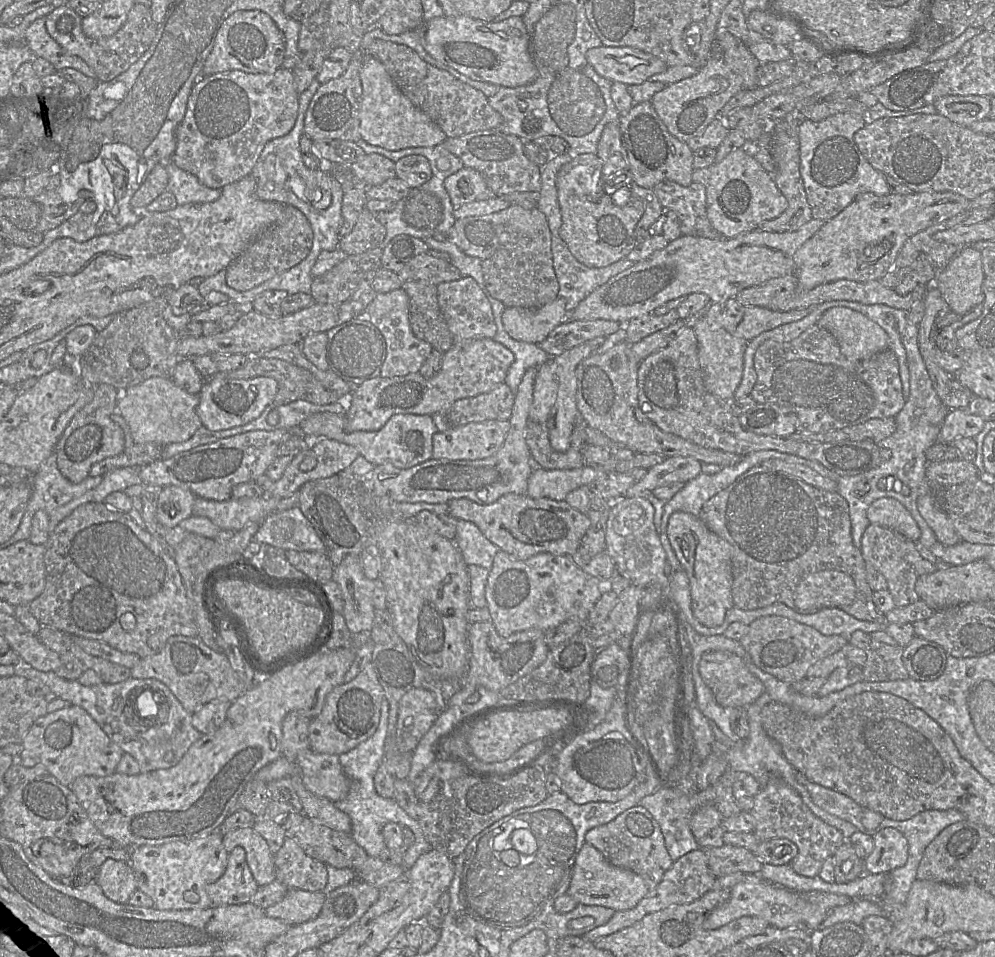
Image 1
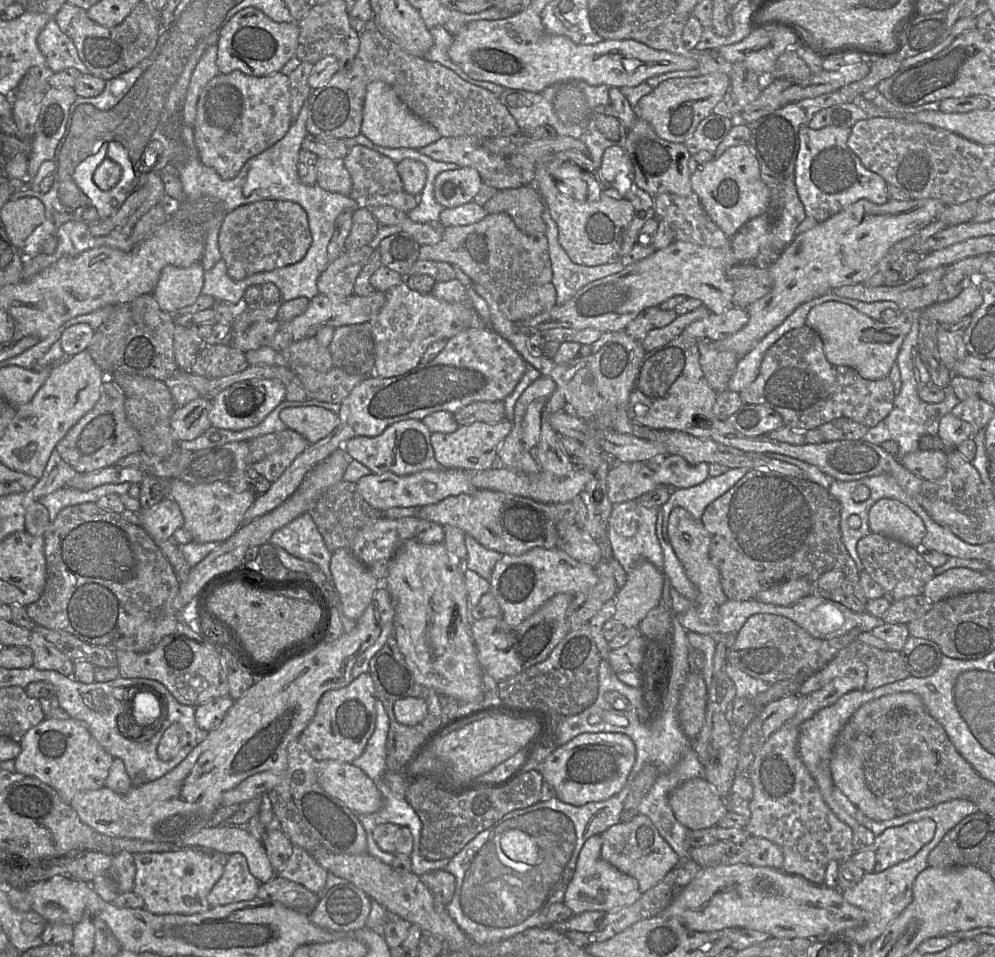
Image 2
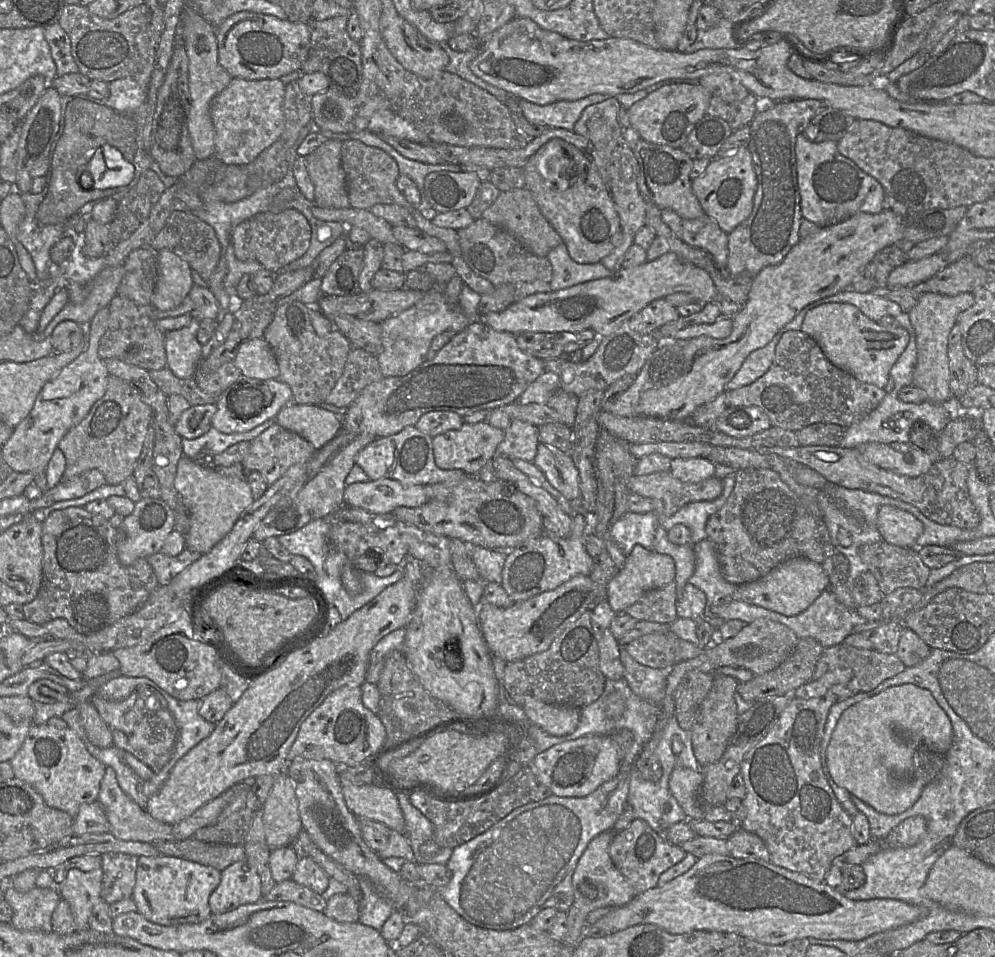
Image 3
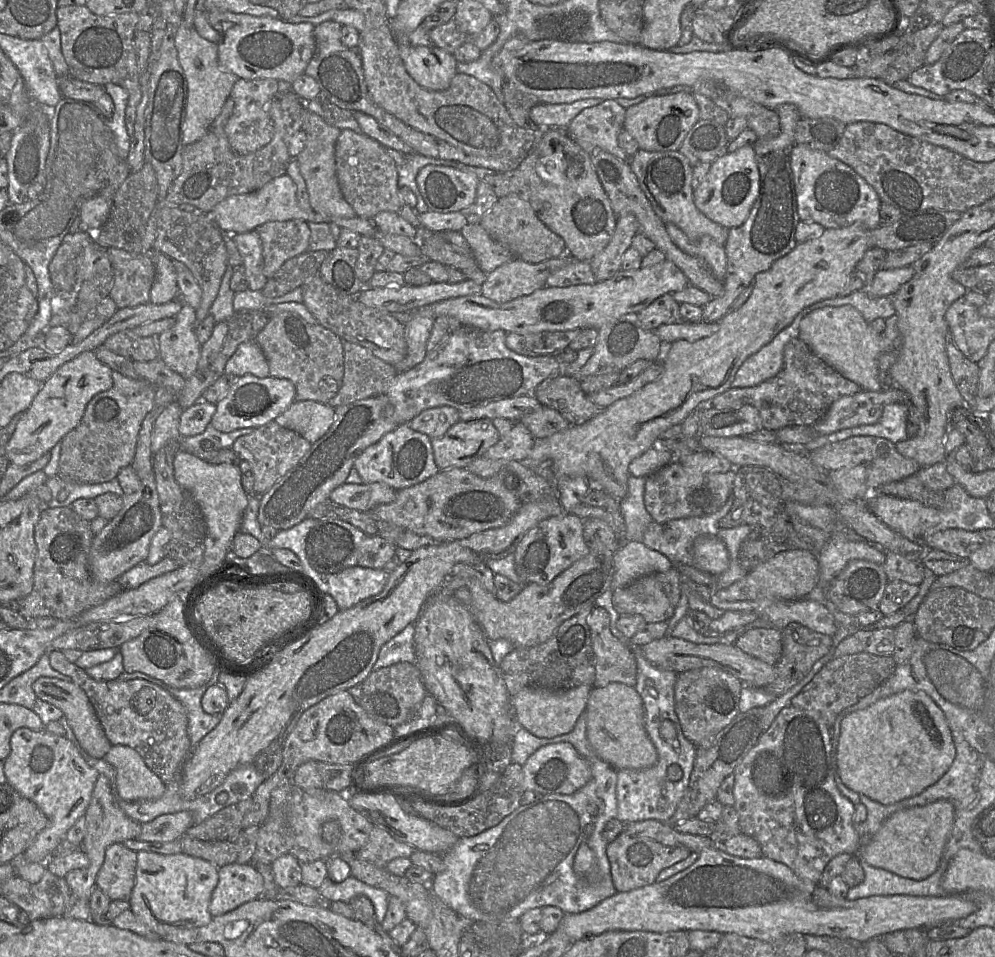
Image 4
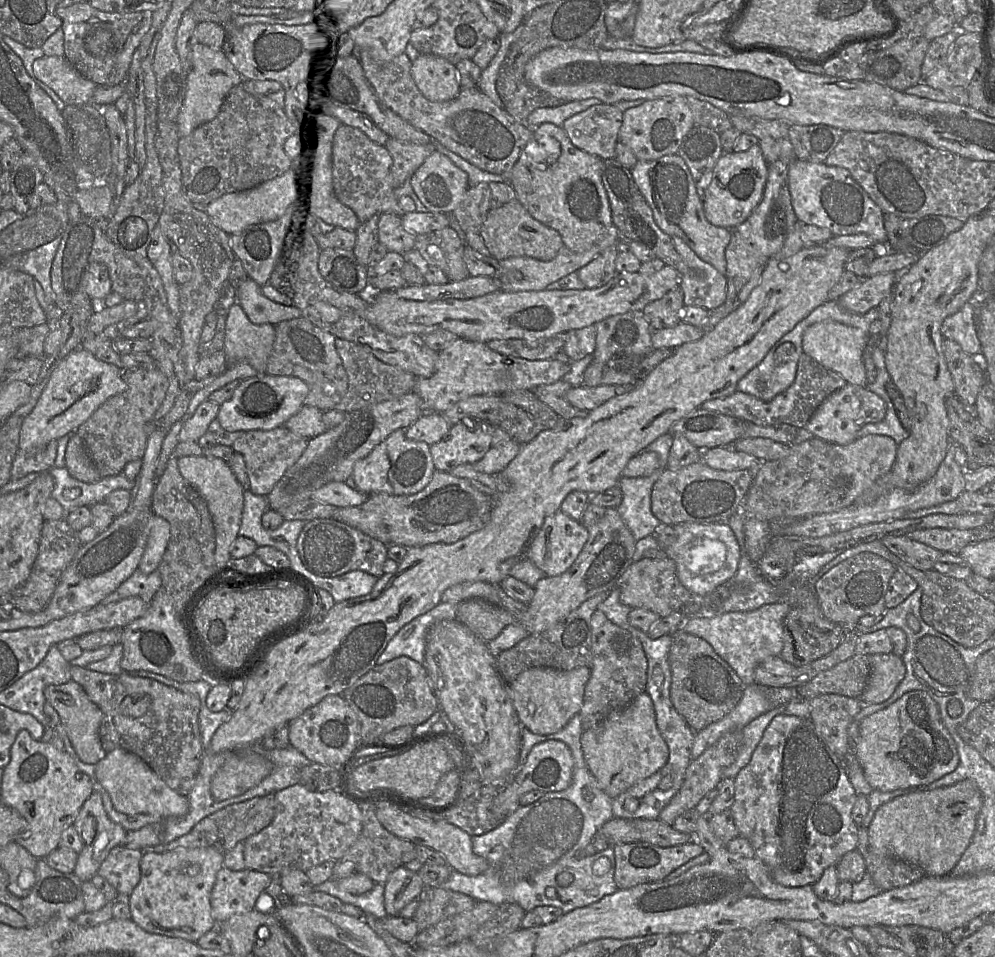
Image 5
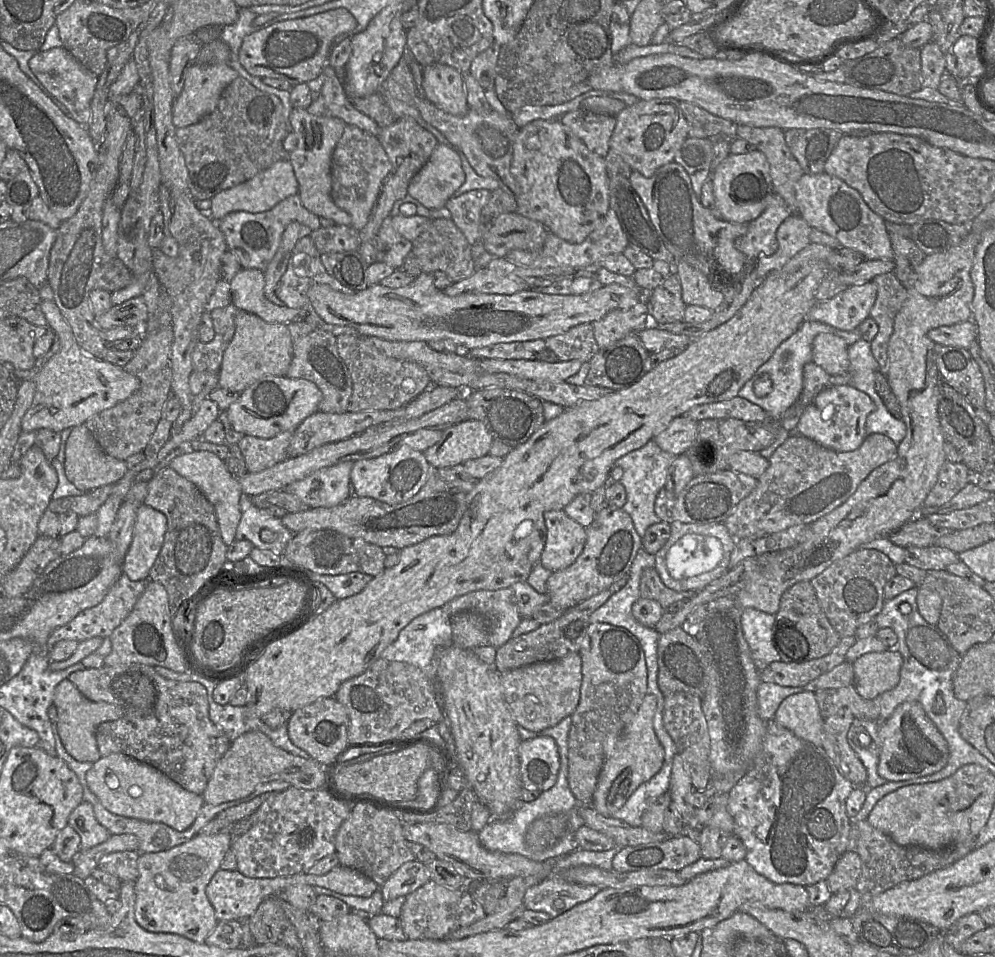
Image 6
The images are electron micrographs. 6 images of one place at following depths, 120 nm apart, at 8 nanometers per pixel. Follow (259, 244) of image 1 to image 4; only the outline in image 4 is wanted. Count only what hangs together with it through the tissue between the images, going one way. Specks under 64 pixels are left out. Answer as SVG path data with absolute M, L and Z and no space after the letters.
M304 220L269 221L255 230L262 241L264 275L267 278L288 259L309 251L311 230Z

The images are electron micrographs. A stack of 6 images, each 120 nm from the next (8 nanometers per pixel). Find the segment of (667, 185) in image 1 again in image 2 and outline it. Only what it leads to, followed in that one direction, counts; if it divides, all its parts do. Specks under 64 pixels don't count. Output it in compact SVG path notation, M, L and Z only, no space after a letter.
M694 192L686 197L660 193L654 201L656 216L668 223L675 240L714 248L730 244L730 238L709 218Z

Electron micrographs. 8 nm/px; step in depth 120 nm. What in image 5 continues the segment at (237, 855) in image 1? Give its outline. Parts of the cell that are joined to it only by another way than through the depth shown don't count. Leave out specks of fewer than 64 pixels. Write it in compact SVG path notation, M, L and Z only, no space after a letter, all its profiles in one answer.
M223 866L217 873L211 893L211 914L216 923L223 923L236 914L255 909L261 893L273 876L245 868L233 871Z

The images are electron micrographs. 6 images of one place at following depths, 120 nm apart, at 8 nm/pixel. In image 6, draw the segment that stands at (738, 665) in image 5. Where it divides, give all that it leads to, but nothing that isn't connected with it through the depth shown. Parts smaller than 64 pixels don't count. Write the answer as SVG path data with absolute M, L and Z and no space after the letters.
M745 608L741 615L743 634L749 645L752 659L760 672L772 662L781 661L773 643L775 619L775 615L754 608Z

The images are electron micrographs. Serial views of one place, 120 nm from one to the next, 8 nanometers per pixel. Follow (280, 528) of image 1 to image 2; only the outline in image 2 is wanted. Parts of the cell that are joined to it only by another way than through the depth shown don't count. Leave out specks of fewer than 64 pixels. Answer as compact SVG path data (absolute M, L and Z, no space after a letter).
M304 513L275 531L269 544L281 547L290 555L317 565L332 583L330 562L332 554L309 513Z

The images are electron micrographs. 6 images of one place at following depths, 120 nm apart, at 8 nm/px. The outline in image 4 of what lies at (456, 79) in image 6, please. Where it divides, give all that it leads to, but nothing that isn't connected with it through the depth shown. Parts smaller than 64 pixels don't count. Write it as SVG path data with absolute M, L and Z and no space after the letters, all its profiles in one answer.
M407 40L399 42L400 56L408 74L420 86L433 91L449 88L458 73L453 53L436 46L412 46Z

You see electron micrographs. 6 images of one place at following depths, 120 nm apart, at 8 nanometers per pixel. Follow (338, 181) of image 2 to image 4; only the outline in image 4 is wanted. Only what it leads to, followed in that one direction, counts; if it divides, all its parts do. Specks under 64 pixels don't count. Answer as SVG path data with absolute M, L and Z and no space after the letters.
M305 109L302 130L307 141L297 155L300 172L306 182L309 201L314 211L328 217L353 218L357 216L353 207L345 200L336 174L335 146L341 130L325 122L318 114Z

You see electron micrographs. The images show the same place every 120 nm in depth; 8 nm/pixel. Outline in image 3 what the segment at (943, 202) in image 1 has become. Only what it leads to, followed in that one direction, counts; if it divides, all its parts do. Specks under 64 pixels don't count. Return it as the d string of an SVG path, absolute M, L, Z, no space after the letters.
M883 209L875 214L859 212L842 222L822 227L819 231L800 238L780 263L763 268L754 277L746 303L732 317L733 328L727 338L700 336L689 340L678 340L683 342L684 353L684 365L680 376L665 386L643 392L638 402L638 415L673 420L691 418L691 414L697 407L727 391L727 383L740 369L748 355L767 345L776 333L804 307L849 288L856 276L880 250L895 243L901 243L903 221L903 216L889 209Z

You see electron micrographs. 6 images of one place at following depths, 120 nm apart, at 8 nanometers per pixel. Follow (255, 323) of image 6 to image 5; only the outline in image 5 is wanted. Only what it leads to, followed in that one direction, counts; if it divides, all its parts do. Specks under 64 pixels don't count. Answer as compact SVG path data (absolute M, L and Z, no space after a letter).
M237 302L228 309L224 344L227 368L245 362L258 374L266 374L274 341L274 325L252 323Z

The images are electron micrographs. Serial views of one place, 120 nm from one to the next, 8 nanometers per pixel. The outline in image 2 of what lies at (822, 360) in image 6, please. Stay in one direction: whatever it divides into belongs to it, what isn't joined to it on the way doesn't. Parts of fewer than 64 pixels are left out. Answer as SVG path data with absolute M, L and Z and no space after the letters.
M829 301L812 308L805 325L820 335L826 359L831 364L850 367L865 379L879 380L889 376L902 343L913 322L919 321L920 314L919 310L901 310L894 319L881 322L861 313L851 305Z

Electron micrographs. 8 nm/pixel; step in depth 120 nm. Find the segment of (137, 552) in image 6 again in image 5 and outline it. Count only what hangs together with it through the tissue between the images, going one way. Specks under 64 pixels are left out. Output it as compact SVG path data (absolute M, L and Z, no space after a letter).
M151 514L149 535L138 569L144 574L155 571L164 555L170 539L170 524L164 518Z

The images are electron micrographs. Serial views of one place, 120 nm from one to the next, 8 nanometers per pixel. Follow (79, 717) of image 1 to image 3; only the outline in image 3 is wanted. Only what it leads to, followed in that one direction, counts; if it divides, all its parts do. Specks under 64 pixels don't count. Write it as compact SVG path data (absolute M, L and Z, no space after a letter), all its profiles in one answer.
M33 725L16 755L9 761L14 777L32 785L51 808L65 811L73 818L83 804L97 801L100 784L106 766L94 758L86 749L82 740L70 728L59 729L52 725Z

